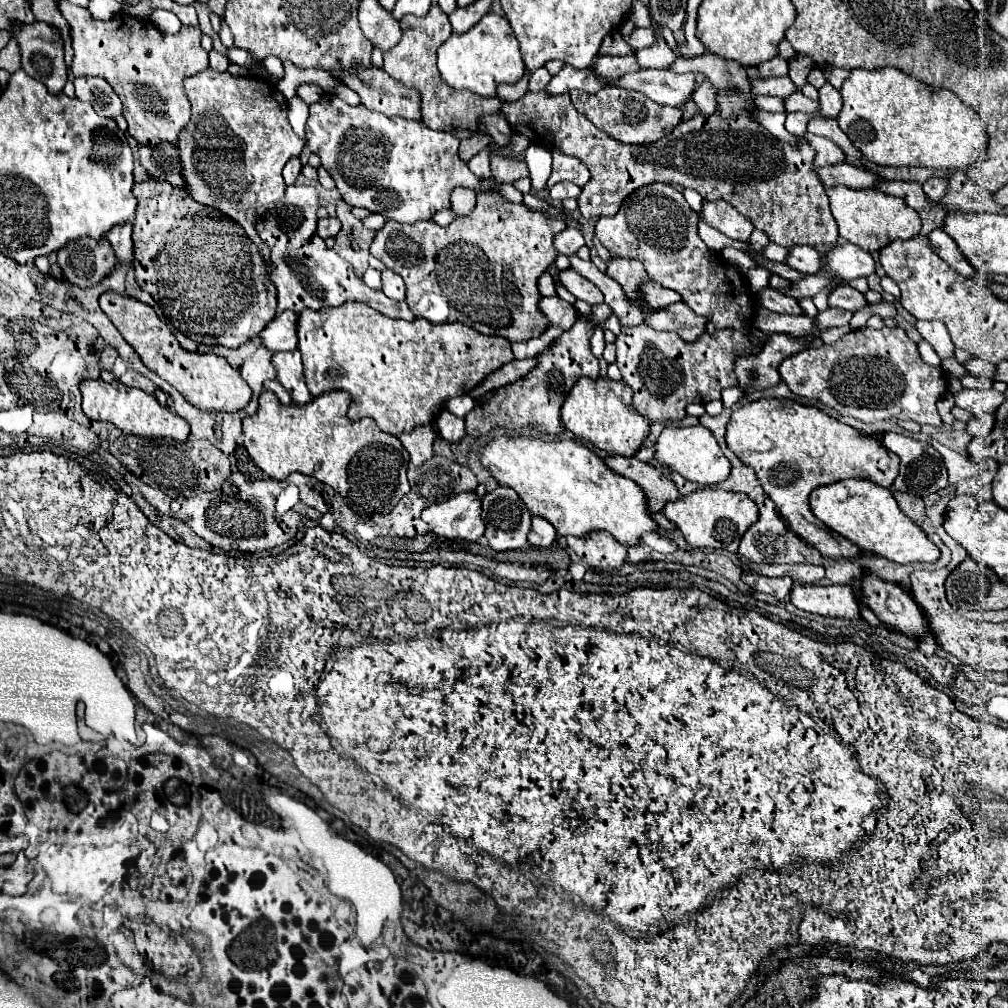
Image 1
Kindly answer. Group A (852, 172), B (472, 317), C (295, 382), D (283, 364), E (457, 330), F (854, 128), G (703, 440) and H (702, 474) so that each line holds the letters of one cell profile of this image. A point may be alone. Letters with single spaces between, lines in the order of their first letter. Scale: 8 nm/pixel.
A
B
C D
E
F
G H

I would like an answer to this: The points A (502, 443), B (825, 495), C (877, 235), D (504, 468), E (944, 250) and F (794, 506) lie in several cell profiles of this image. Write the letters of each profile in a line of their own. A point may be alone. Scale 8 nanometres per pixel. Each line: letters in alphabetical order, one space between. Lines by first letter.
A D
B
C
E
F

